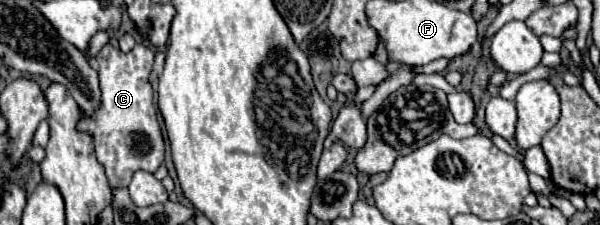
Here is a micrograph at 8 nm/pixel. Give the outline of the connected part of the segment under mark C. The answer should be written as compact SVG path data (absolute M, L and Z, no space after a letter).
M137 43L129 53L105 45L97 55L101 101L93 115L81 113L77 129L93 137L95 157L103 165L111 189L127 187L135 171L155 173L165 159L163 133L153 107L153 89L149 83L153 59L155 51L143 43Z

